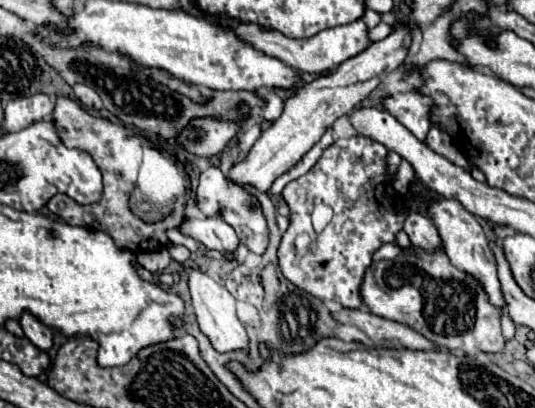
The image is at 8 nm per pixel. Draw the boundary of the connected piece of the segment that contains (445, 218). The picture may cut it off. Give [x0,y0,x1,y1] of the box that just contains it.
[426,198,504,308]

